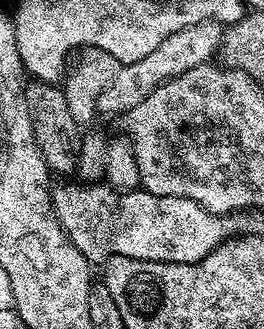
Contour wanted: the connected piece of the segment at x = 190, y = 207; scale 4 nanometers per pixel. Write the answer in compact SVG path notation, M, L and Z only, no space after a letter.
M103 183L74 184L52 188L51 207L67 238L91 263L106 262L108 257L193 263L205 259L222 241L242 230L242 216L211 213L193 199L120 191Z

